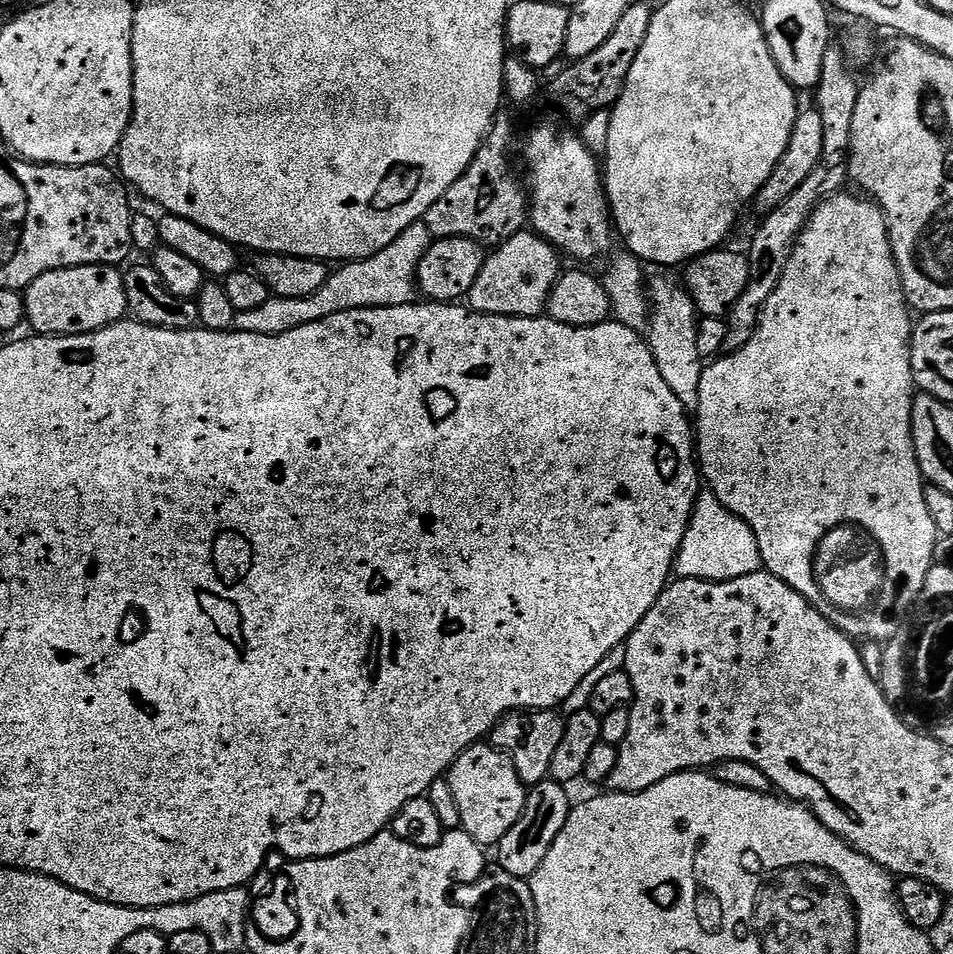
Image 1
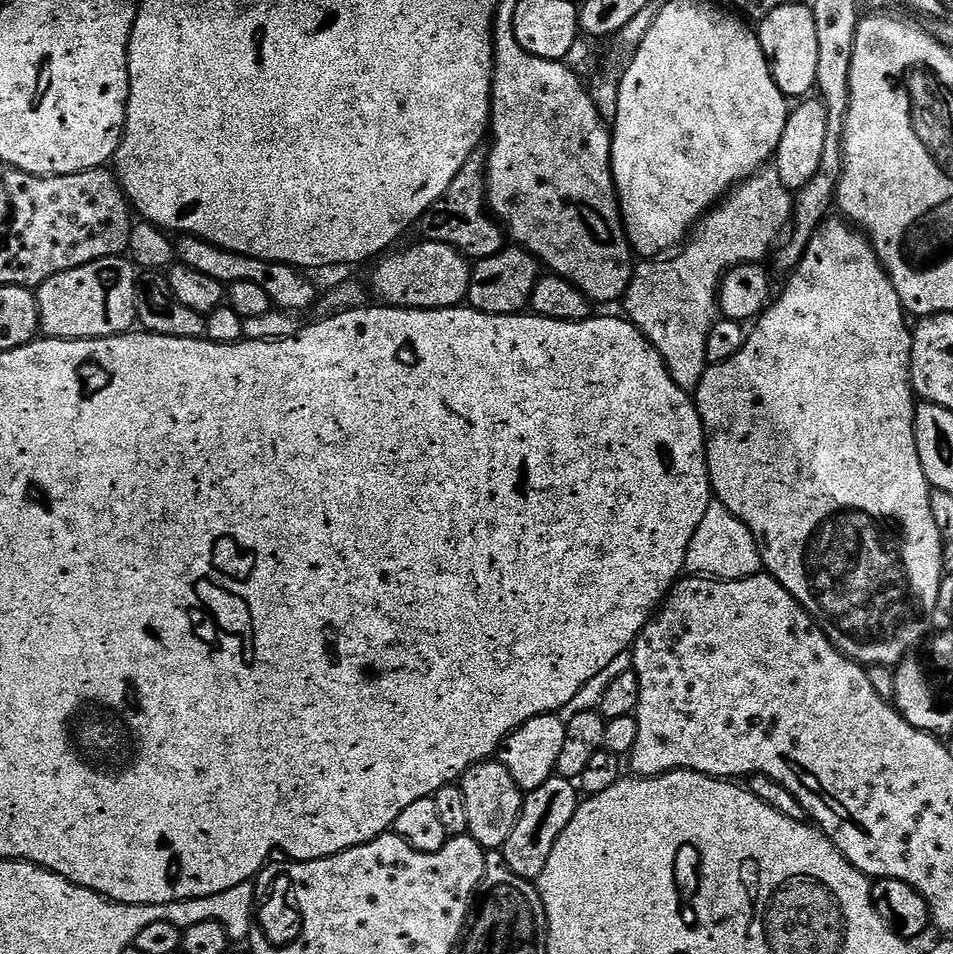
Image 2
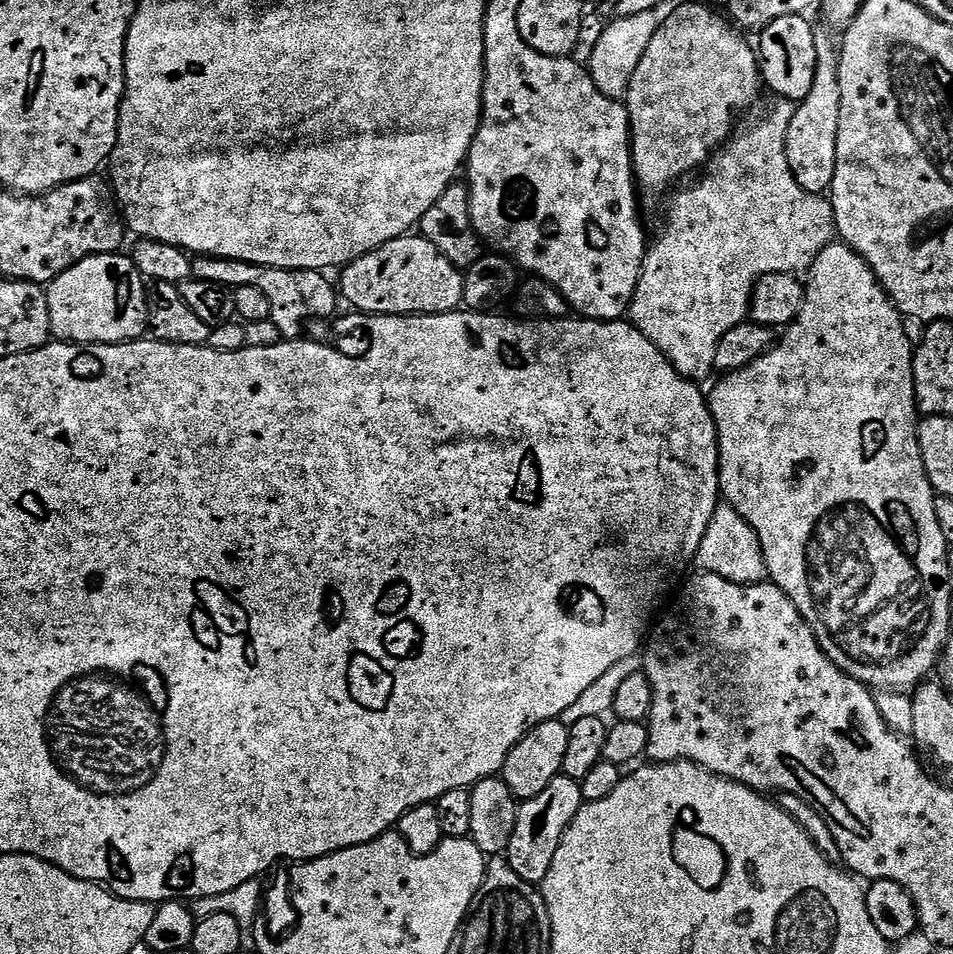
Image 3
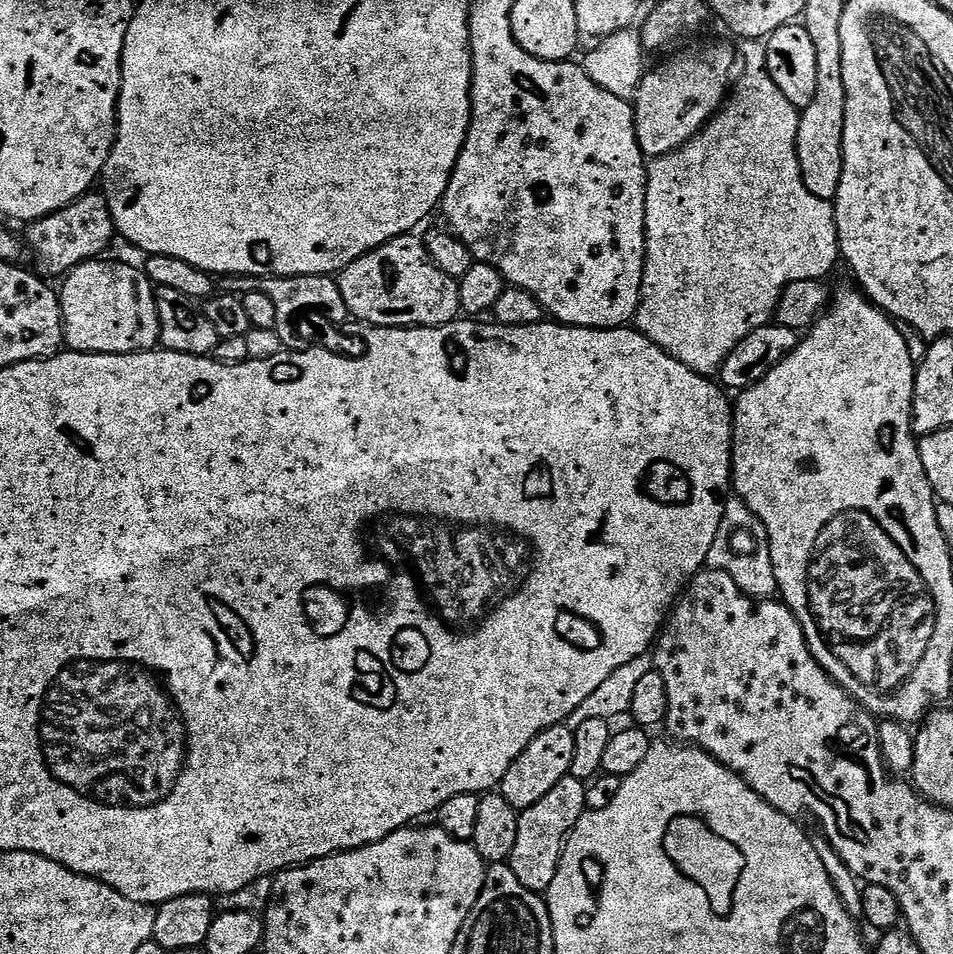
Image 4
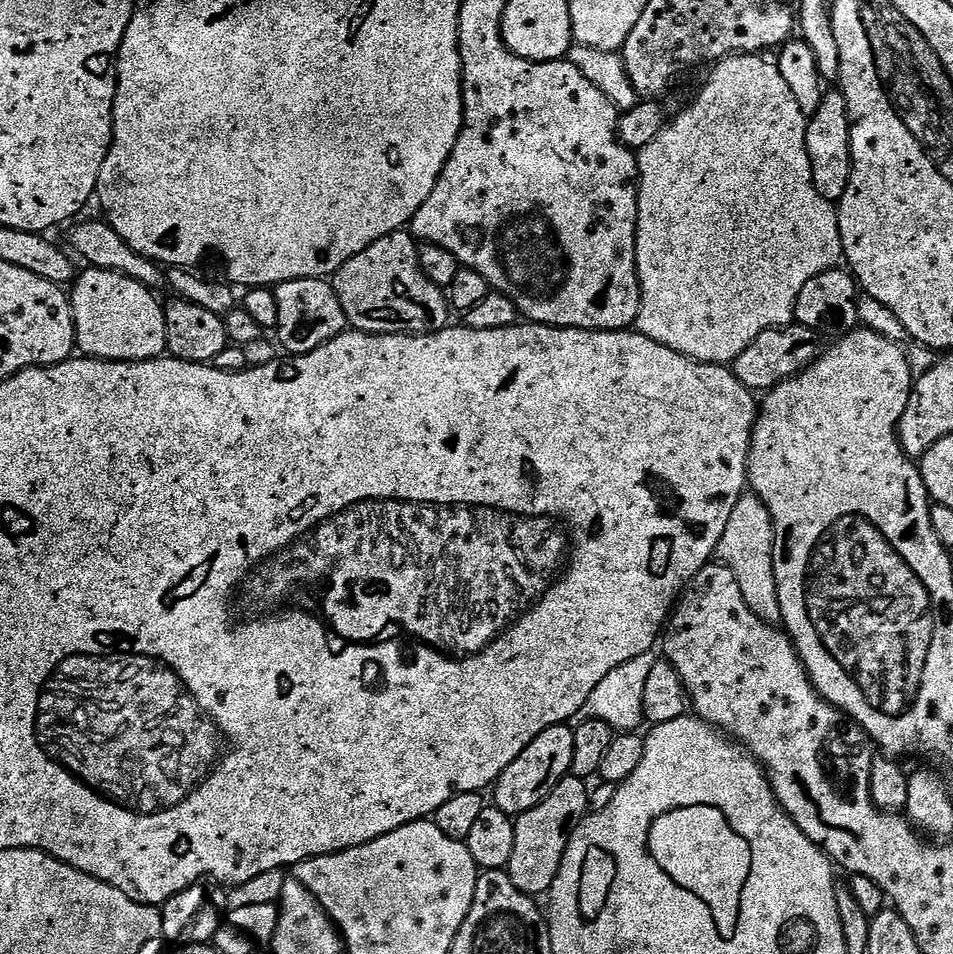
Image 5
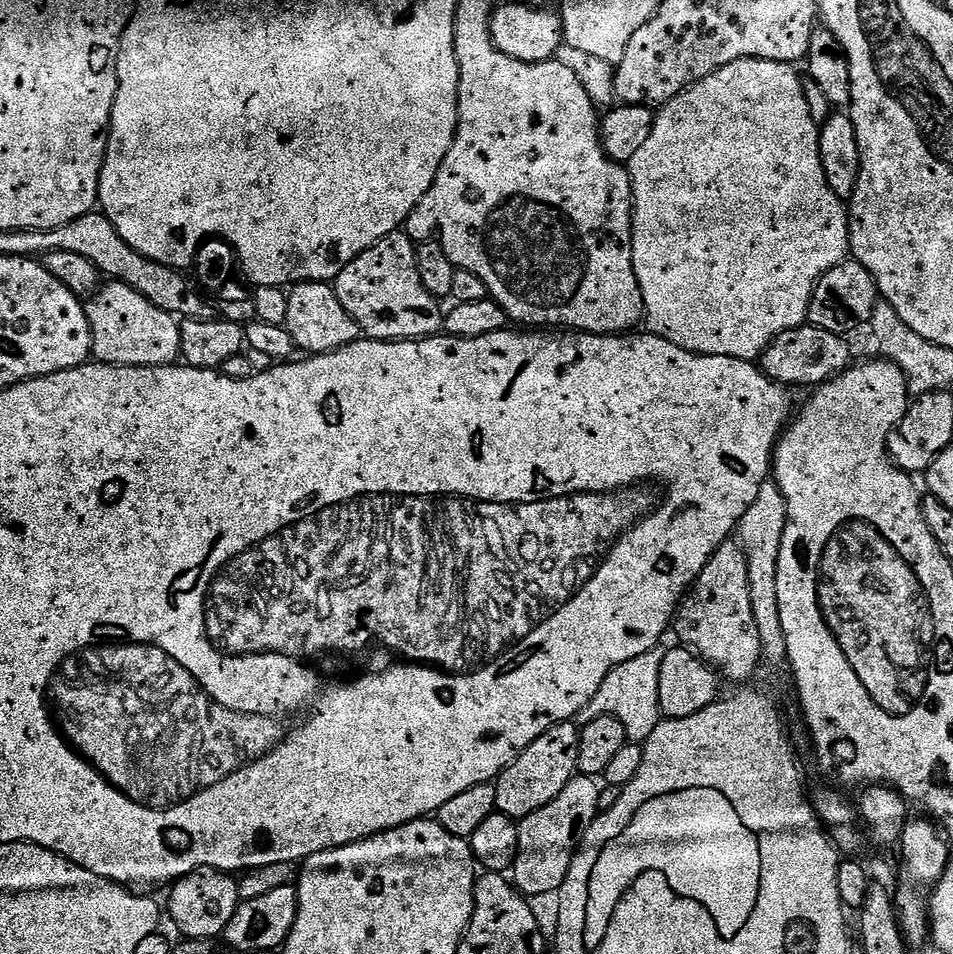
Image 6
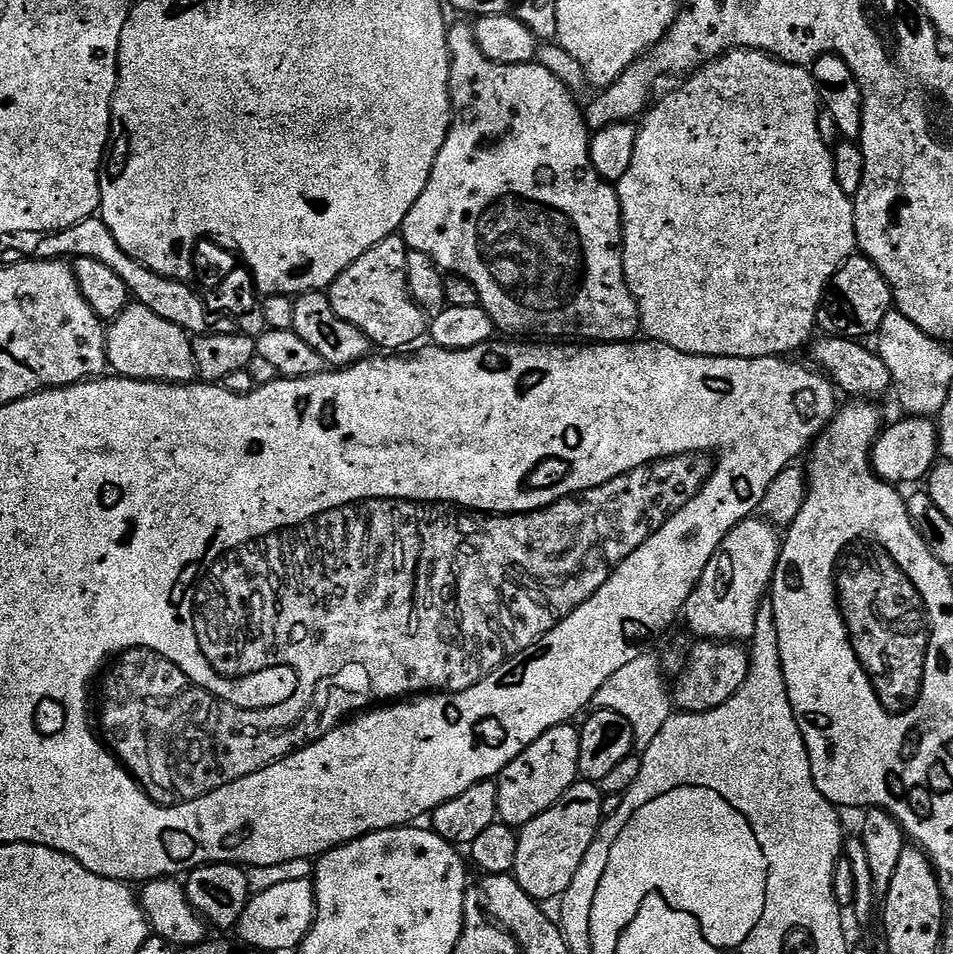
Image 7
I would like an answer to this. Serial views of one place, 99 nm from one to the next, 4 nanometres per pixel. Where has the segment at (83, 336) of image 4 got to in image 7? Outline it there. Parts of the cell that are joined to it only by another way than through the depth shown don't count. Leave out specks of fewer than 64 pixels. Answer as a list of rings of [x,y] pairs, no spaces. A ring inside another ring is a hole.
[[[132,302],[106,328],[108,368],[131,380],[158,380],[162,384],[186,384],[197,379],[194,350],[189,333],[174,322],[158,318],[154,310]]]

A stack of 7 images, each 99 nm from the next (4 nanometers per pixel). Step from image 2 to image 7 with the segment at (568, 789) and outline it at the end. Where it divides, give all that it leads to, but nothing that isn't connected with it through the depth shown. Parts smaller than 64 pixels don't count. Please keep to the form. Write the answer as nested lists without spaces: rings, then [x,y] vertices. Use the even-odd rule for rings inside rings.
[[[577,782],[562,794],[562,798],[558,798],[553,808],[538,814],[538,818],[519,829],[514,875],[518,886],[522,886],[530,898],[545,902],[563,897],[570,882],[574,882],[574,874],[578,874],[578,866],[582,866],[582,858],[586,858],[586,850],[590,850],[596,831],[605,819],[602,802],[603,795],[595,783]]]

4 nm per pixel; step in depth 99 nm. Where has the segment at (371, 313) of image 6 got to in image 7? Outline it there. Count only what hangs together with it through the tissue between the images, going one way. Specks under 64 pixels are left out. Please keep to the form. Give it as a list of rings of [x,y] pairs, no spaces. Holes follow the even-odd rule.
[[[403,235],[388,236],[378,246],[366,250],[327,289],[334,314],[365,332],[369,341],[380,350],[404,350],[407,344],[425,339],[430,328],[429,317],[412,301],[406,278],[406,258],[410,249]]]

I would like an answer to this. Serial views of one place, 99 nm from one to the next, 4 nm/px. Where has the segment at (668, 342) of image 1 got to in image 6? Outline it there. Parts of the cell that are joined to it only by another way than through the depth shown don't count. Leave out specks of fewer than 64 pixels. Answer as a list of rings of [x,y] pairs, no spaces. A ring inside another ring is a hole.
[[[739,60],[714,70],[714,74],[710,74],[699,80],[698,83],[690,85],[687,90],[678,94],[669,104],[663,105],[655,113],[650,138],[646,138],[642,150],[638,150],[638,154],[634,154],[634,158],[626,165],[632,179],[632,265],[634,266],[634,274],[638,278],[638,286],[642,290],[643,323],[646,325],[647,331],[651,332],[653,336],[666,338],[666,342],[674,342],[674,346],[682,346],[682,350],[687,352],[697,352],[703,356],[725,356],[739,360],[759,361],[760,357],[764,355],[764,351],[770,346],[770,342],[774,342],[774,338],[778,338],[780,334],[786,334],[788,330],[794,330],[804,325],[808,319],[808,311],[816,283],[834,266],[838,266],[843,260],[849,259],[848,209],[845,201],[840,200],[838,194],[834,194],[834,190],[830,190],[830,182],[826,182],[826,170],[822,170],[822,154],[820,153],[820,125],[814,122],[814,118],[810,114],[810,106],[806,102],[806,94],[804,93],[805,81],[802,76],[800,80],[799,74],[795,72],[796,70],[793,65],[774,62],[773,60]]]

